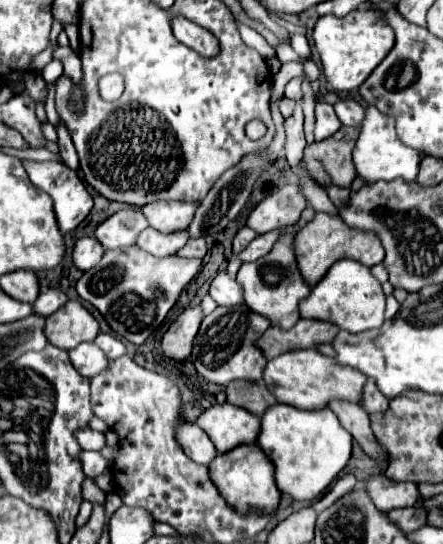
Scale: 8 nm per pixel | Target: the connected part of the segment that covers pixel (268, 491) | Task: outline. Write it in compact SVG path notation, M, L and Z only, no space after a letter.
M239 444L233 450L219 454L217 460L209 466L209 476L213 484L219 486L221 496L233 504L239 512L275 512L281 492L275 484L275 466L273 462L265 456L265 452L259 448L259 444Z

